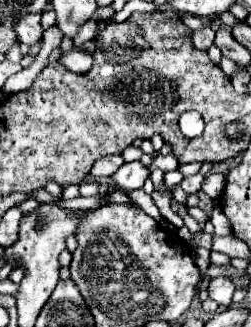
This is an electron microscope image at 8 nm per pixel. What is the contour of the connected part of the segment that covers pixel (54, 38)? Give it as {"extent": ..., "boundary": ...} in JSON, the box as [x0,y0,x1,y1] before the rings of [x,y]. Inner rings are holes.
{"extent":[37,26,63,66],"boundary":[[[51,26],[51,28],[45,30],[43,42],[41,42],[41,50],[39,50],[39,54],[37,54],[37,62],[39,62],[41,66],[47,64],[47,58],[49,58],[49,54],[51,54],[51,50],[61,44],[61,38],[63,38],[63,36],[59,34],[59,28],[57,28],[57,26]]]}

